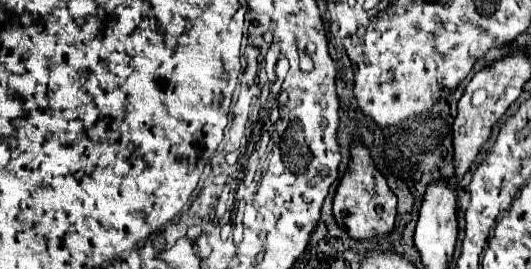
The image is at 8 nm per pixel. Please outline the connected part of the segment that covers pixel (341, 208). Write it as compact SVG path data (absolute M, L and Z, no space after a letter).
M355 145L351 149L351 161L349 167L337 187L335 199L333 199L333 215L341 229L349 233L355 241L367 241L375 237L385 237L393 231L395 225L395 205L397 199L393 191L389 189L385 177L375 169L369 151L361 145Z

